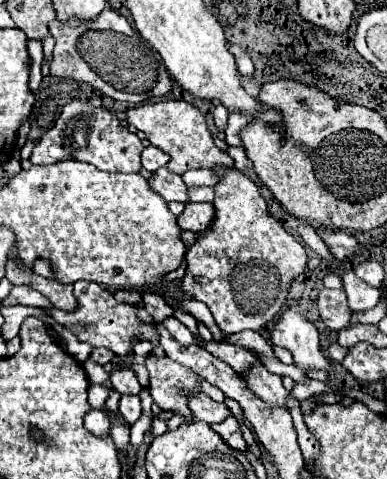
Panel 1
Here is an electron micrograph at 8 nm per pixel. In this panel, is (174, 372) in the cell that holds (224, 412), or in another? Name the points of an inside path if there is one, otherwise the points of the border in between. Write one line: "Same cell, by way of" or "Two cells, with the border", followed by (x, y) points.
Two cells, with the border (195, 419), (194, 413), (192, 413), (189, 406), (190, 397), (204, 394), (218, 403), (224, 402)

